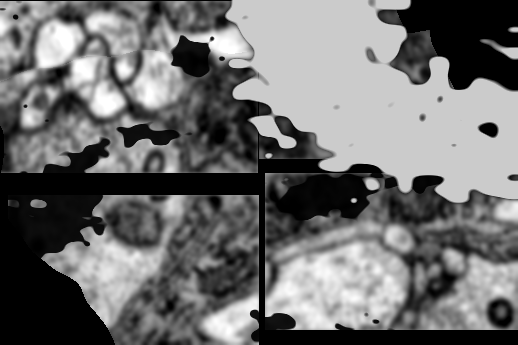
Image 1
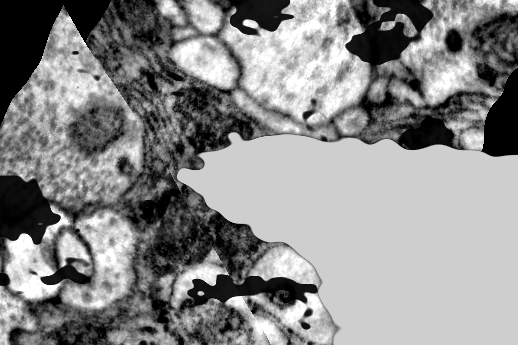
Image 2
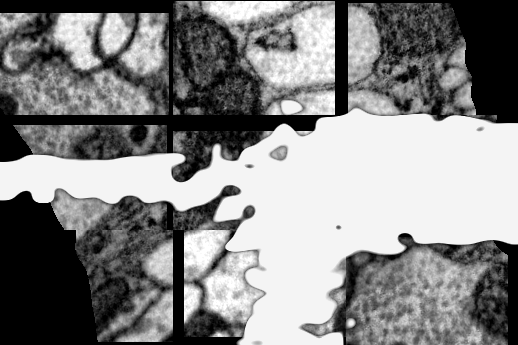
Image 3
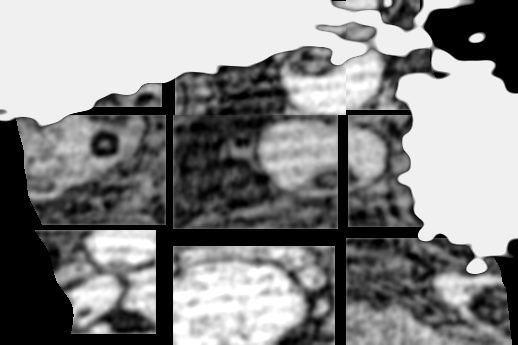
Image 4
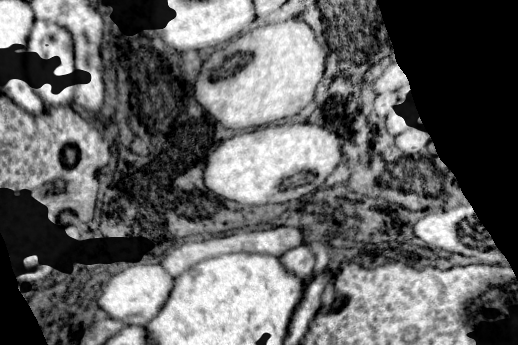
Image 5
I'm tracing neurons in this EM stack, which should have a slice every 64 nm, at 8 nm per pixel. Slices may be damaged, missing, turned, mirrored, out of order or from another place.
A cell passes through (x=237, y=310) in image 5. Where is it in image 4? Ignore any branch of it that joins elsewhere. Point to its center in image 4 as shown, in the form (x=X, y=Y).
(x=228, y=313)

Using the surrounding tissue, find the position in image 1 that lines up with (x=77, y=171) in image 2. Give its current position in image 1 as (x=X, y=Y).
(x=113, y=157)

